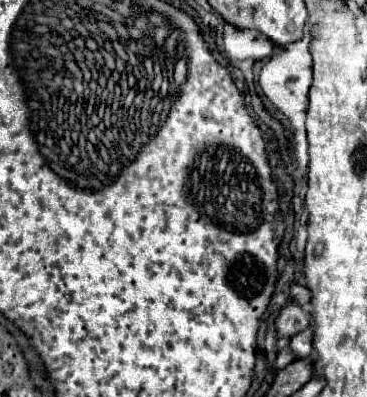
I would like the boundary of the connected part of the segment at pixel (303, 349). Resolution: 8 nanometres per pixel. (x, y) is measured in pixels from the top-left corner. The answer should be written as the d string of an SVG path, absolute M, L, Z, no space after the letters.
M303 330L303 332L299 332L299 334L295 334L291 338L289 348L295 352L297 360L299 358L307 358L311 354L311 336L313 336L311 330Z

